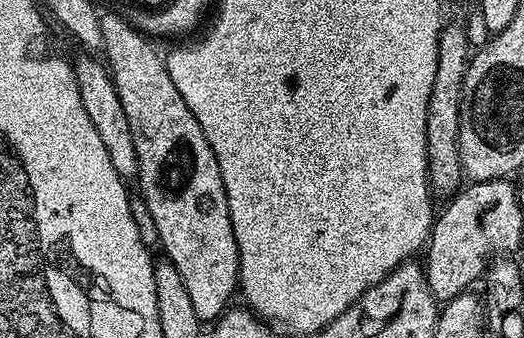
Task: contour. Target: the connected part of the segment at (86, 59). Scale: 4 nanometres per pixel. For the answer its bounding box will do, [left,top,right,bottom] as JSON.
[72,52,139,180]

